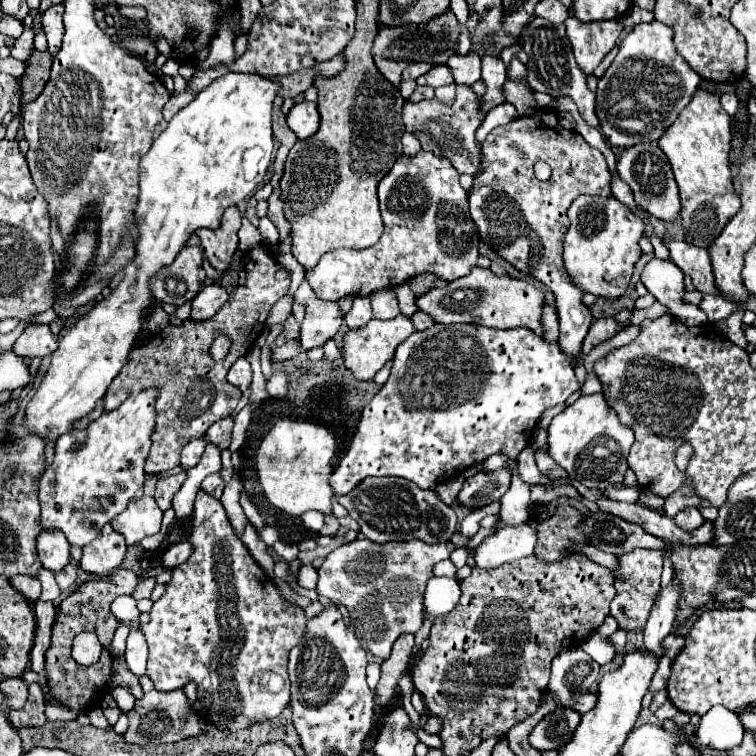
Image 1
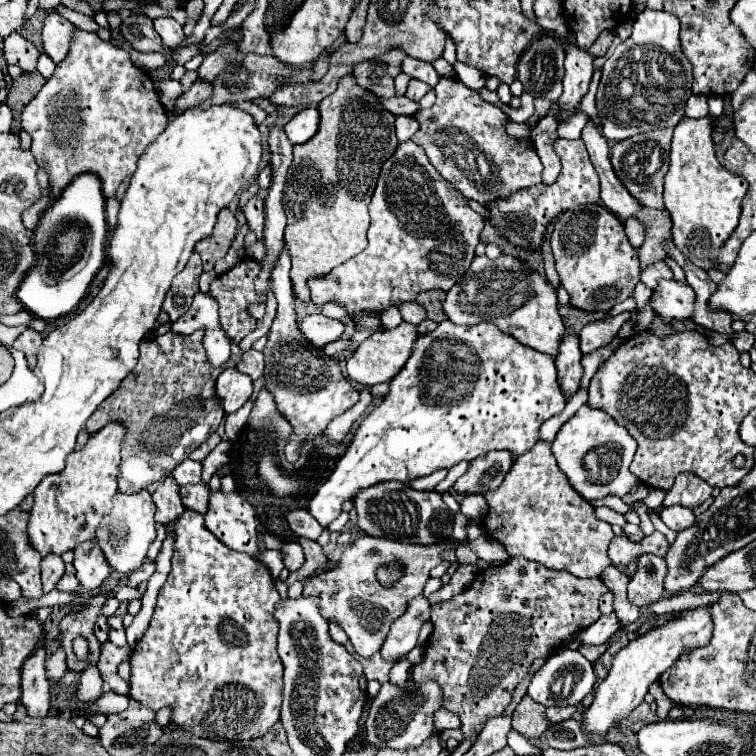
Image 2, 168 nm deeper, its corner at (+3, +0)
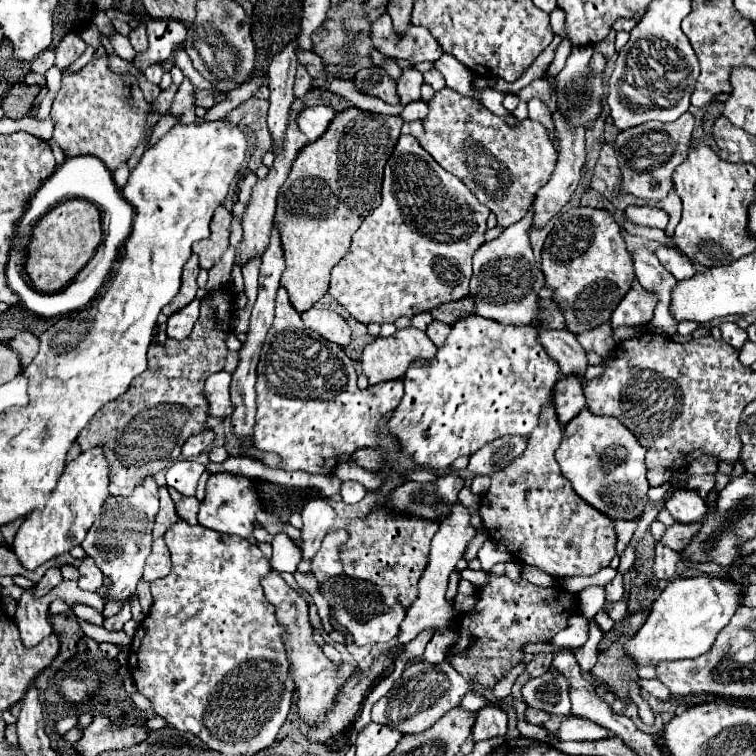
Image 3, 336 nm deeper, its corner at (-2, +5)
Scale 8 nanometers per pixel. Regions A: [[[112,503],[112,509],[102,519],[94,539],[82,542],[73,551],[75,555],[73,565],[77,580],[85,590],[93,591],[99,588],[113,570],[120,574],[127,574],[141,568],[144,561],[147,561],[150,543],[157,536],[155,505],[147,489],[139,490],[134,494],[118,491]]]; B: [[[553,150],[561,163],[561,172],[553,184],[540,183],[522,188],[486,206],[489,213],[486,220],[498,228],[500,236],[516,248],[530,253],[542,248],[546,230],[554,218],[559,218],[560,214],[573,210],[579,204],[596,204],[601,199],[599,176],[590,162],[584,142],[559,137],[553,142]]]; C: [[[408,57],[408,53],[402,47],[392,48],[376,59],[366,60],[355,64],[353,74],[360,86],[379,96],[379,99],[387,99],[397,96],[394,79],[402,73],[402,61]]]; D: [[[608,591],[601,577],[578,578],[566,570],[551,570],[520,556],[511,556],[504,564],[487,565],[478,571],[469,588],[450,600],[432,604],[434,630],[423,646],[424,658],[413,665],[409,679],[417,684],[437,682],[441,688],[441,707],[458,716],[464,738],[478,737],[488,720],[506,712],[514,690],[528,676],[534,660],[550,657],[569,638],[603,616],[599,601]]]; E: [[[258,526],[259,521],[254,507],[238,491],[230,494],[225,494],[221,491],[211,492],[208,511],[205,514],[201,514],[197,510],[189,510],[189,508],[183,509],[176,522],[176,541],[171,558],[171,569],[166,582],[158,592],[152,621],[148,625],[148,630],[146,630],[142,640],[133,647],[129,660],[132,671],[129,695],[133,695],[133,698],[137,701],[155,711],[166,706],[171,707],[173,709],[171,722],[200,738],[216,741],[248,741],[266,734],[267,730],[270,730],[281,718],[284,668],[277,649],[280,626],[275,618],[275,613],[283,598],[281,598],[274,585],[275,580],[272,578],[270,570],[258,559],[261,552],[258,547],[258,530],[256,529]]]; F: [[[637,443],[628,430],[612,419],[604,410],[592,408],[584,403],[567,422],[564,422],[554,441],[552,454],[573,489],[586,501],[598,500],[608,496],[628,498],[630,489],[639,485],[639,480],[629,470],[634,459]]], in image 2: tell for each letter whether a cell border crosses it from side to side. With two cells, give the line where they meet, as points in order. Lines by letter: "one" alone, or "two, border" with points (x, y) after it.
A: two, border (94, 539), (104, 555), (112, 570)
B: one
C: one
D: one
E: two, border (205, 514), (205, 525), (228, 548), (246, 553), (257, 559)
F: one

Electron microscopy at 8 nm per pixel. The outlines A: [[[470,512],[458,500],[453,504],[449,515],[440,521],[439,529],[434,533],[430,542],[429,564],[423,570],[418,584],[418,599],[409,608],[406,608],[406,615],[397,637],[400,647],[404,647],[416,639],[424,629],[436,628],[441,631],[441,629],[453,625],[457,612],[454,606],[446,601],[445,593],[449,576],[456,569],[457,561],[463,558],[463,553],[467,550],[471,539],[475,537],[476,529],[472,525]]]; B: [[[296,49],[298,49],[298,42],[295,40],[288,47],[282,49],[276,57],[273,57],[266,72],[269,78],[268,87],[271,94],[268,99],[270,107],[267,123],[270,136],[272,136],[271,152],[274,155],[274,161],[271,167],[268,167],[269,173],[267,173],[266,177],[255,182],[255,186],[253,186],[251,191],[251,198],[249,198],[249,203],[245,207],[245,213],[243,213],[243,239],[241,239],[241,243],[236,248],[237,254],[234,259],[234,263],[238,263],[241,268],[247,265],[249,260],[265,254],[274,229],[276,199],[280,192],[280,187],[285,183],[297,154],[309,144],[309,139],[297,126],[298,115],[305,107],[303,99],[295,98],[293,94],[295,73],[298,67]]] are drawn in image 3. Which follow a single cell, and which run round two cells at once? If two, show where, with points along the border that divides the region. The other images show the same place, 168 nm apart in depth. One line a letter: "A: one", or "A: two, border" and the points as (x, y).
A: one
B: two, border (296, 98), (289, 107), (281, 146), (279, 147), (272, 139)

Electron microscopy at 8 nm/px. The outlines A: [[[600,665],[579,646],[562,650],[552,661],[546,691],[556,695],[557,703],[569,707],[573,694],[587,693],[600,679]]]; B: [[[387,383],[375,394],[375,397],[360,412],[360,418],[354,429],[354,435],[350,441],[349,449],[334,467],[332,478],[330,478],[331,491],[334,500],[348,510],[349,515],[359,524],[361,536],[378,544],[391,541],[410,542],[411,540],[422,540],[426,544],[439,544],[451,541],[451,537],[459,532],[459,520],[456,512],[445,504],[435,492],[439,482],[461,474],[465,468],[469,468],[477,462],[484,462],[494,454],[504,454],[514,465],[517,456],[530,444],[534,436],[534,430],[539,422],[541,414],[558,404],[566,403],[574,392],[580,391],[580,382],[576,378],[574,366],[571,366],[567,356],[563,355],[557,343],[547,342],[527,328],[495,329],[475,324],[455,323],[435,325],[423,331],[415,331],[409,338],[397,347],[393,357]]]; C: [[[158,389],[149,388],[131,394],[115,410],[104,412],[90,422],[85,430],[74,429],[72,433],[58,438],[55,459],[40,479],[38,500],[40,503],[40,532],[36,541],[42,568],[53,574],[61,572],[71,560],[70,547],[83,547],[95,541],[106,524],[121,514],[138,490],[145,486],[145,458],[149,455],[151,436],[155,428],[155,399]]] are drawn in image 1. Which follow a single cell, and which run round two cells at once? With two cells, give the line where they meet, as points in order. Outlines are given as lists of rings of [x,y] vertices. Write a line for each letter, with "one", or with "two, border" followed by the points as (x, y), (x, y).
A: one
B: two, border (433, 489), (420, 487), (403, 477), (368, 476), (346, 494), (334, 496)
C: two, border (42, 529), (58, 529), (70, 546)

